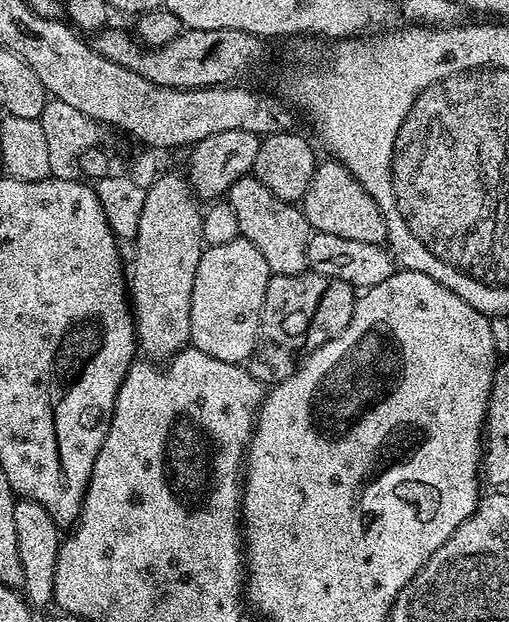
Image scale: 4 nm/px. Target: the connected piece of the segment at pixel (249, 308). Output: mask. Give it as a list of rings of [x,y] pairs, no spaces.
[[[237,238],[205,247],[198,262],[198,274],[194,274],[194,294],[190,298],[191,347],[202,350],[202,354],[210,354],[210,358],[218,358],[218,362],[243,365],[256,349],[256,339],[260,333],[260,315],[264,309],[269,279],[266,258],[262,258],[262,253],[258,246],[254,246],[254,242]]]

